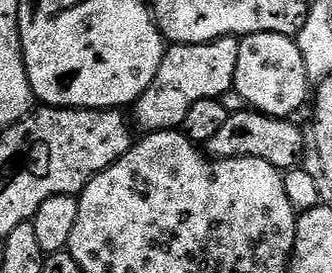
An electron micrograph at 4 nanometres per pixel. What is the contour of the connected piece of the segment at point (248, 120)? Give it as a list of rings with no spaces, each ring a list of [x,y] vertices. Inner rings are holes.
[[[241,109],[245,111],[234,110],[227,117],[227,122],[223,124],[214,135],[211,141],[207,141],[203,145],[203,150],[210,159],[238,159],[239,157],[259,157],[259,161],[267,161],[271,165],[275,165],[277,170],[284,173],[294,170],[298,166],[297,163],[301,159],[301,154],[305,151],[305,139],[307,143],[307,135],[300,131],[289,119],[276,119],[270,115],[262,115],[259,111],[252,109]]]

